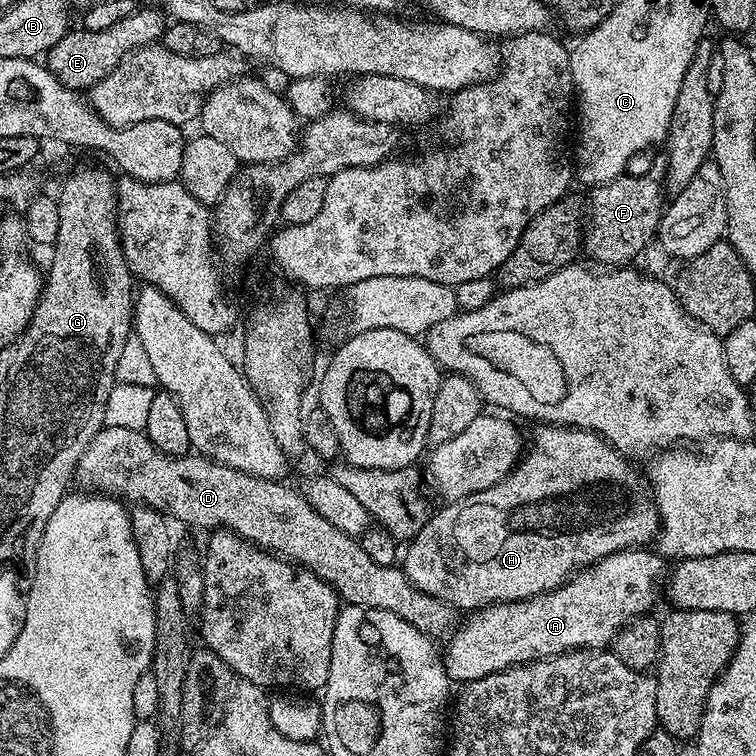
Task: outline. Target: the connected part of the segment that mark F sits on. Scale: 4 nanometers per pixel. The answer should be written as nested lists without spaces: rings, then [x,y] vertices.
[[[659,171],[657,172],[648,172],[645,176],[631,176],[631,174],[625,174],[617,178],[616,180],[611,180],[610,182],[606,182],[605,184],[595,185],[591,189],[592,192],[588,196],[588,204],[586,200],[586,227],[582,232],[582,248],[585,253],[589,252],[590,255],[593,256],[594,259],[597,260],[597,265],[600,266],[628,266],[633,263],[632,259],[635,258],[636,255],[639,254],[640,251],[643,250],[644,247],[647,246],[648,243],[654,240],[654,237],[657,235],[657,228],[660,225],[661,216],[664,215],[665,207],[666,207],[666,193],[664,191],[664,186],[662,183],[662,176]]]

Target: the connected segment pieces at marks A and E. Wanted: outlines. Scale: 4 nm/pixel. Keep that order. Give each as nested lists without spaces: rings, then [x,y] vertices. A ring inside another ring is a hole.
[[[644,546],[627,548],[577,572],[560,588],[543,592],[529,600],[488,604],[484,608],[475,609],[469,615],[472,617],[465,624],[463,621],[447,637],[448,649],[443,649],[442,659],[449,681],[463,682],[486,678],[486,674],[494,674],[535,660],[548,660],[552,656],[562,655],[563,652],[575,652],[578,648],[607,649],[616,636],[636,617],[653,611],[660,579],[663,581],[666,576],[664,564],[666,565],[665,557],[655,550],[649,550]]]
[[[145,6],[130,14],[130,18],[122,18],[122,22],[110,26],[110,30],[70,30],[46,53],[46,67],[58,82],[62,82],[62,86],[72,89],[77,94],[83,93],[85,90],[91,90],[98,82],[102,82],[102,78],[106,78],[110,70],[114,70],[137,48],[155,45],[163,37],[165,27],[165,13],[159,8]]]

